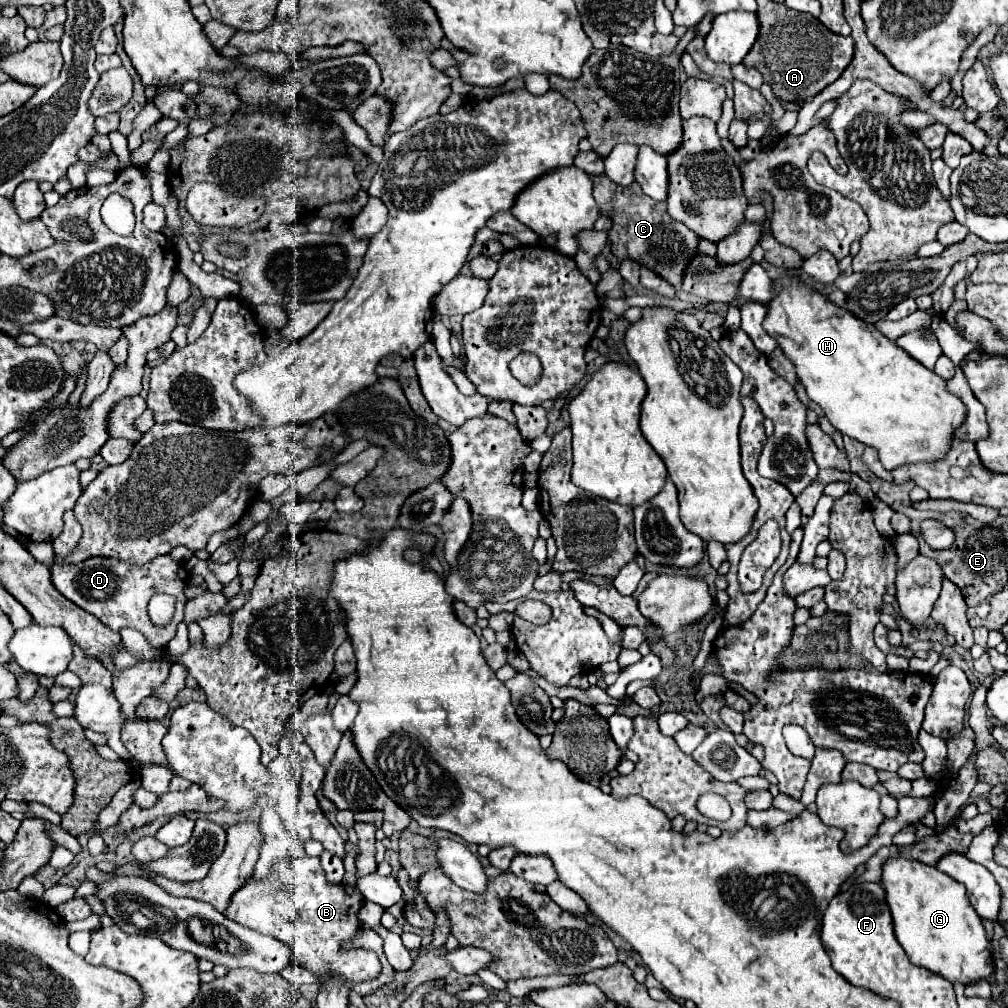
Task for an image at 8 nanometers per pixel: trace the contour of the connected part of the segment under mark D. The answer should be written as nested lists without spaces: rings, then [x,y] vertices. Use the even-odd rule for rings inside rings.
[[[159,556],[151,564],[145,564],[145,568],[133,568],[129,564],[123,564],[121,560],[111,558],[91,558],[83,564],[75,566],[61,566],[55,564],[51,568],[51,578],[55,588],[69,598],[73,604],[83,608],[85,612],[97,616],[105,626],[119,632],[119,628],[137,628],[151,646],[165,648],[167,642],[175,636],[177,624],[183,620],[183,606],[187,602],[185,598],[185,584],[187,584],[187,570],[171,560],[171,556]],[[163,592],[177,598],[177,608],[173,614],[173,620],[167,626],[153,626],[147,614],[147,602],[153,594]]]

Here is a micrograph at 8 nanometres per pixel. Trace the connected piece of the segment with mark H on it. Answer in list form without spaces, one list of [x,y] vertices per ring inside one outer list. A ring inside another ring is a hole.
[[[795,276],[775,280],[773,290],[777,296],[767,306],[769,312],[763,328],[777,340],[785,356],[795,364],[807,396],[823,408],[835,430],[875,448],[885,470],[895,470],[913,462],[937,462],[947,456],[955,430],[967,418],[967,408],[961,398],[947,390],[945,380],[923,368],[917,360],[911,360],[911,356],[907,356],[901,348],[895,348],[895,342],[885,338],[875,326],[863,324],[863,320],[855,320],[855,316],[847,316],[843,308],[801,284]]]

